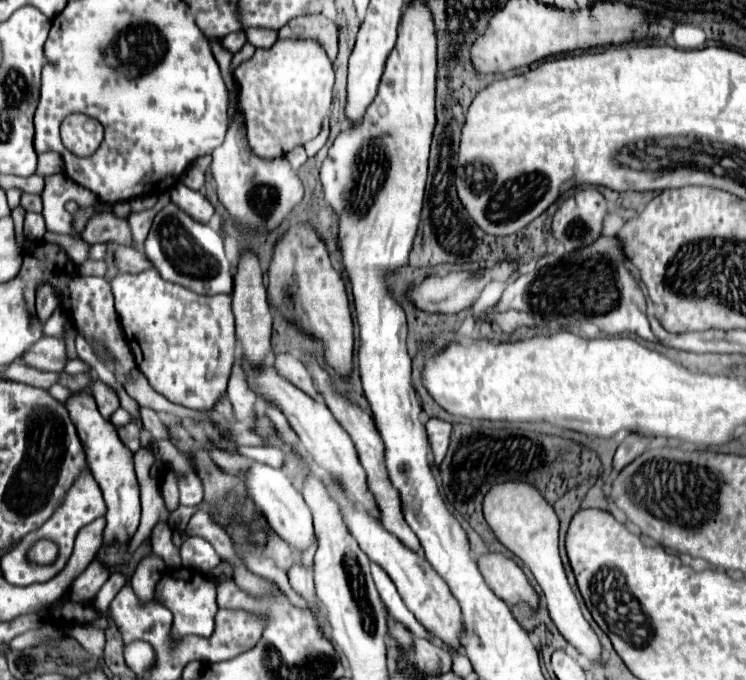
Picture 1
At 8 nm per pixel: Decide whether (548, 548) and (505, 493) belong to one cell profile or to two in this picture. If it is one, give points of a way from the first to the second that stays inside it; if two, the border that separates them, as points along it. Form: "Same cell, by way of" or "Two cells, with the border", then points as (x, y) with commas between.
Same cell, by way of (530, 545)

